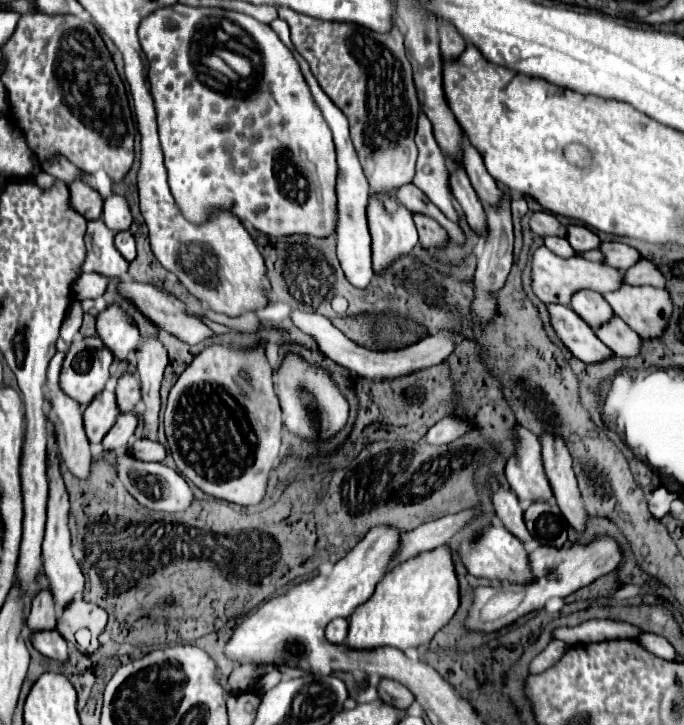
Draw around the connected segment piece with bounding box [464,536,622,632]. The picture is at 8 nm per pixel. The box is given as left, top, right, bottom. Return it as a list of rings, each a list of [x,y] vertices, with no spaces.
[[[602,536],[602,538],[596,538],[590,544],[574,544],[574,546],[566,544],[560,550],[558,548],[550,548],[550,546],[538,546],[534,552],[528,554],[528,558],[530,558],[530,570],[532,570],[532,574],[536,578],[540,578],[540,580],[528,582],[528,584],[502,584],[502,588],[504,586],[506,588],[514,586],[514,592],[522,594],[522,600],[520,600],[520,604],[512,612],[508,612],[498,622],[486,622],[486,624],[480,622],[480,610],[486,606],[486,602],[494,594],[498,594],[500,586],[478,586],[474,590],[474,598],[472,598],[472,606],[468,610],[468,616],[464,620],[464,628],[468,632],[496,632],[496,630],[500,630],[504,626],[514,624],[516,620],[520,620],[522,616],[526,616],[530,612],[542,610],[550,598],[556,598],[556,596],[558,598],[566,598],[568,594],[576,592],[578,588],[584,588],[588,584],[592,584],[596,578],[600,578],[604,574],[610,574],[618,566],[618,562],[622,560],[622,554],[620,554],[620,546],[612,538]]]

